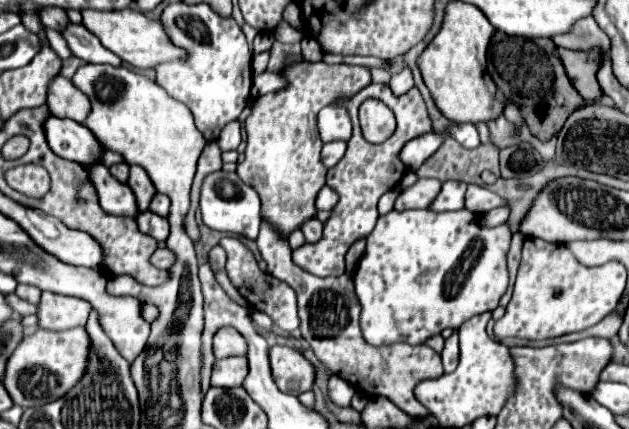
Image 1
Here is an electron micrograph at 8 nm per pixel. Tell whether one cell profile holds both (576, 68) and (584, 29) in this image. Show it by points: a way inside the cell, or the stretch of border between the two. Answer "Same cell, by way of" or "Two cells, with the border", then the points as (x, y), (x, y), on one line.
Two cells, with the border (558, 47), (574, 51), (590, 51), (590, 49), (598, 48), (601, 49), (606, 55)

